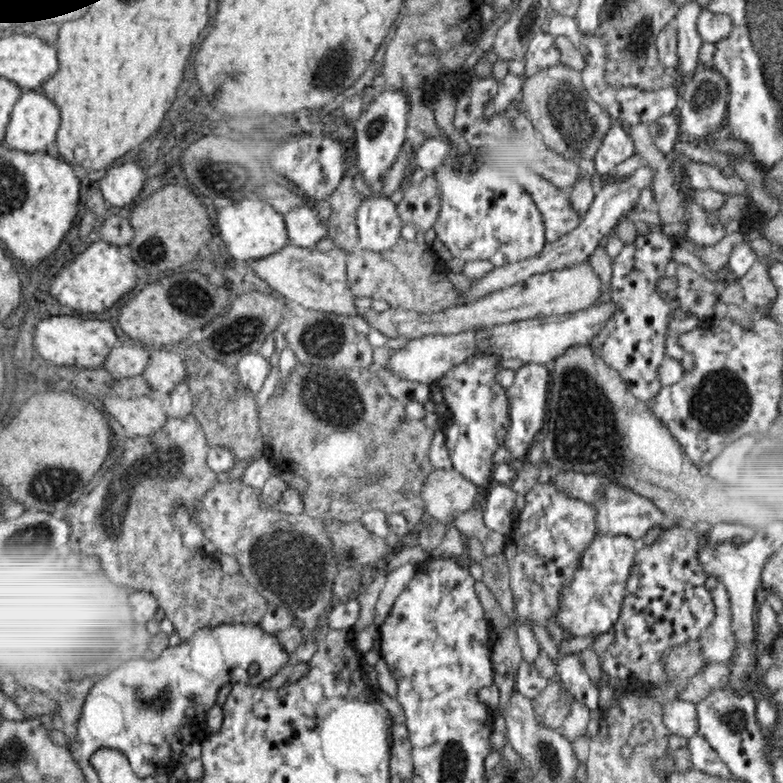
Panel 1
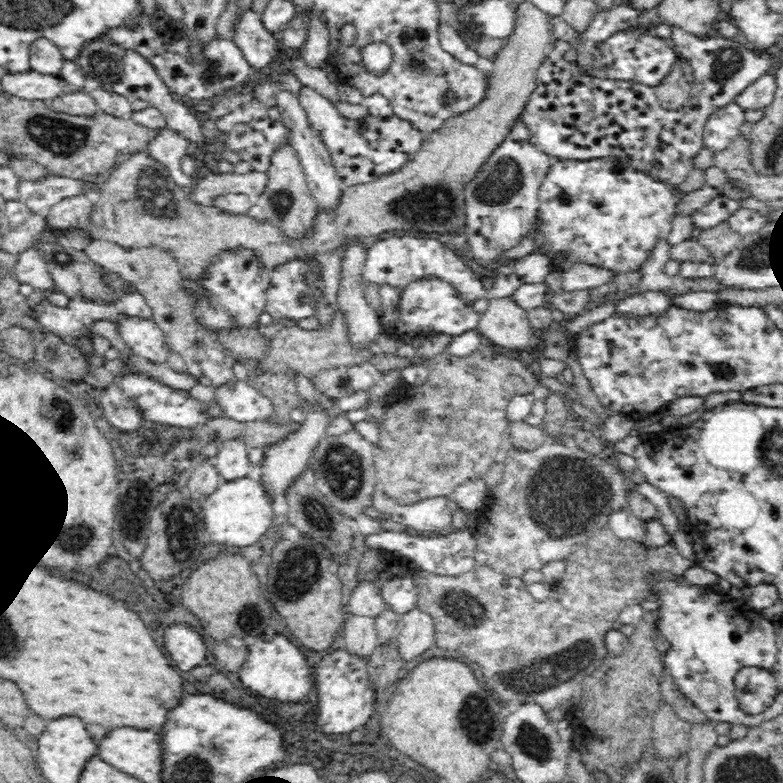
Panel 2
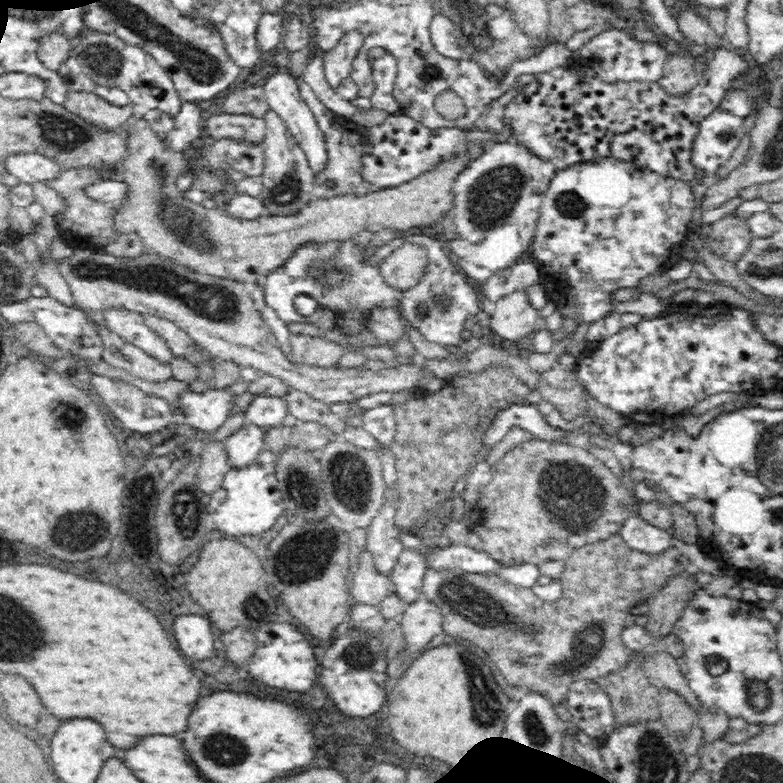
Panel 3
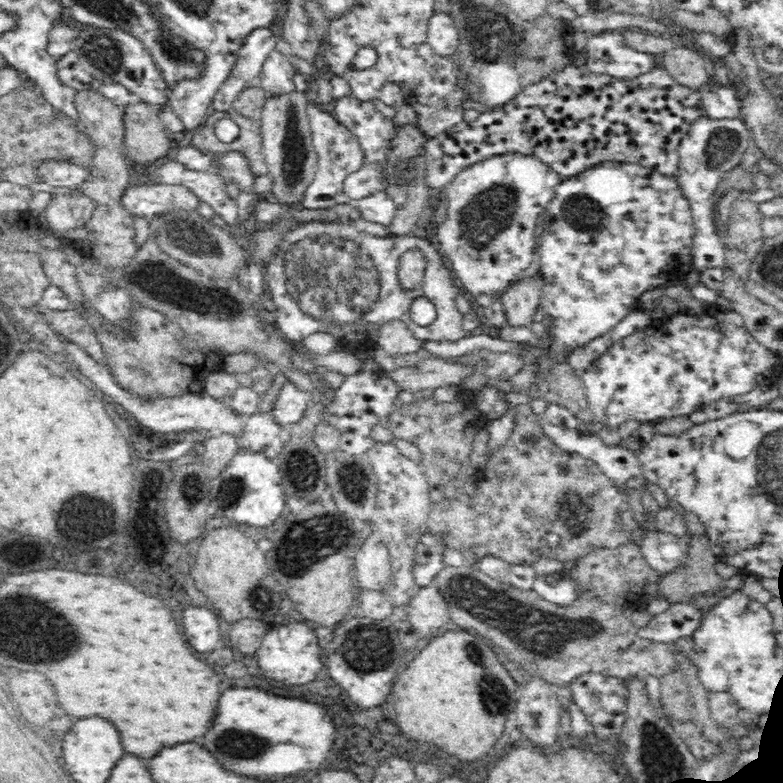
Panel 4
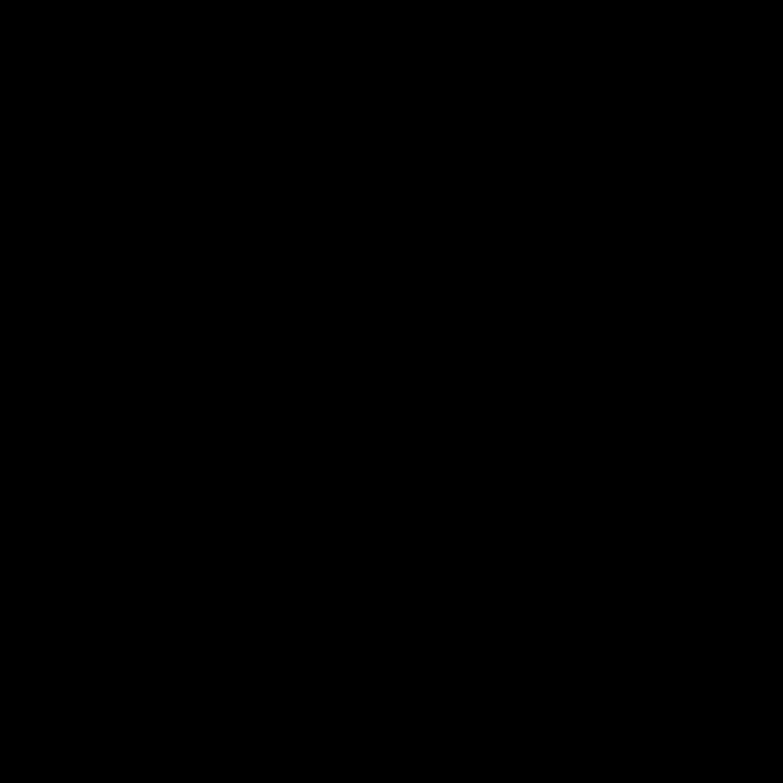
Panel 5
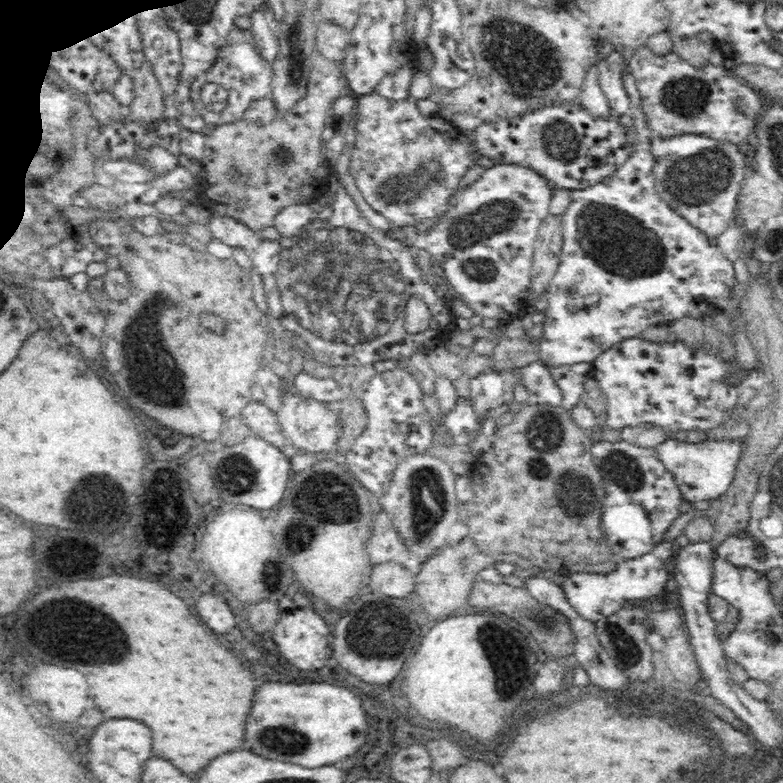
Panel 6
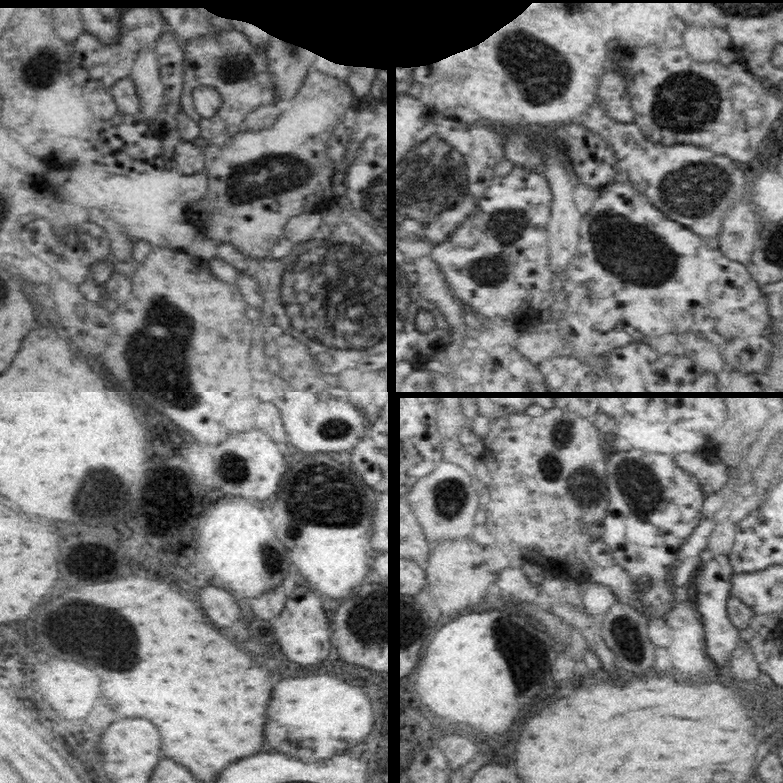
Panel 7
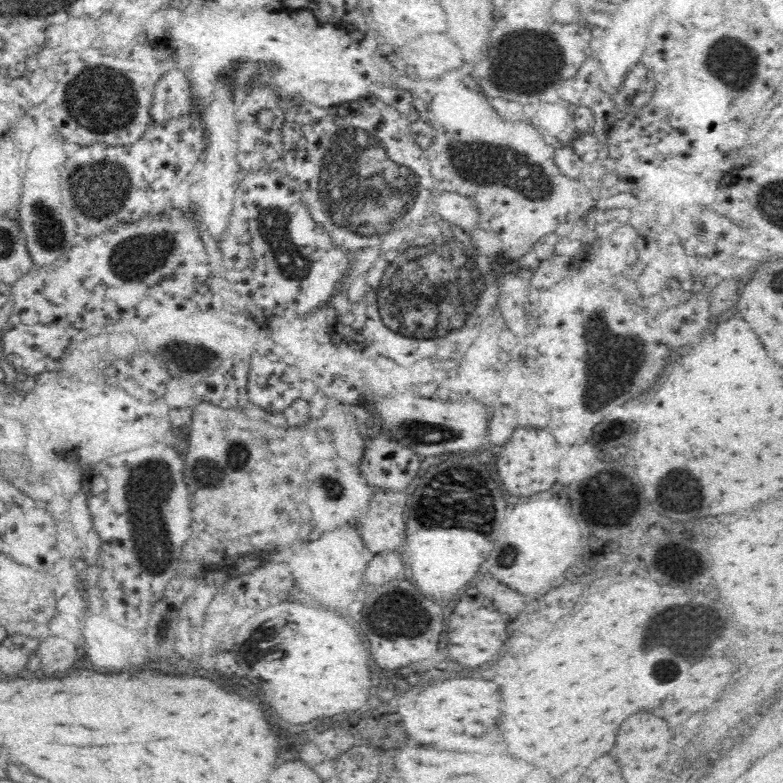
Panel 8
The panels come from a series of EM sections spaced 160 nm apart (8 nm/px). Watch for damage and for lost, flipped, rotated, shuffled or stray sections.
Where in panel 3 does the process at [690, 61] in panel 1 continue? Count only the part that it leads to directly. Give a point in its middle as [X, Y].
[11, 85]

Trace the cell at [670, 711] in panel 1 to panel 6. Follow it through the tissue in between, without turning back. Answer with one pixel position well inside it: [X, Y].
[700, 178]

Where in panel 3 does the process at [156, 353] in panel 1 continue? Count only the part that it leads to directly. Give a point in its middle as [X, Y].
[369, 586]

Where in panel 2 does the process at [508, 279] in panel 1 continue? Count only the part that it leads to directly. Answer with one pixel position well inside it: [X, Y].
[125, 71]

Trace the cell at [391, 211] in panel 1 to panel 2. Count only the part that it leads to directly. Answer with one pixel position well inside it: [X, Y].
[240, 402]

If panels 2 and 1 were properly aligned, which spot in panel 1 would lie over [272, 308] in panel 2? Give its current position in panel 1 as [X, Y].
[471, 270]

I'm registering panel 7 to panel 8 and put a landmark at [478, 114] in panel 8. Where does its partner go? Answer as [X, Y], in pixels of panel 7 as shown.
[299, 122]

